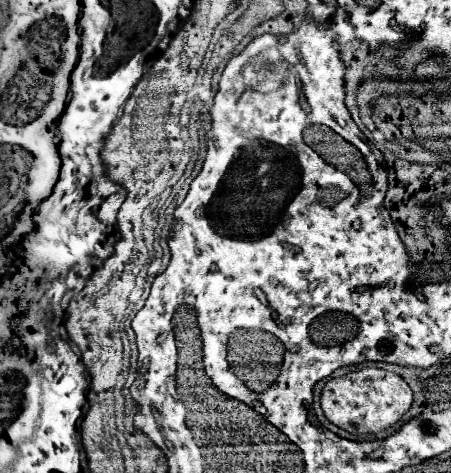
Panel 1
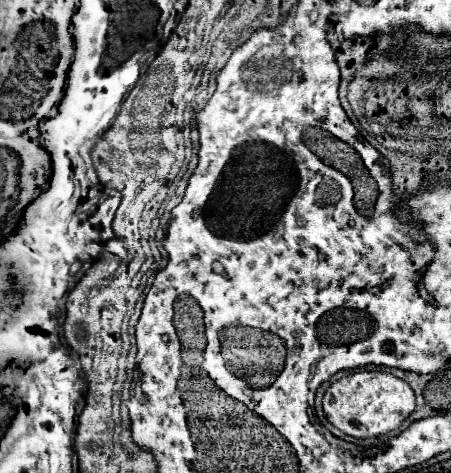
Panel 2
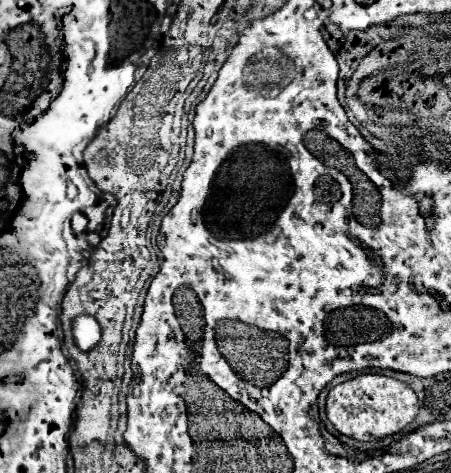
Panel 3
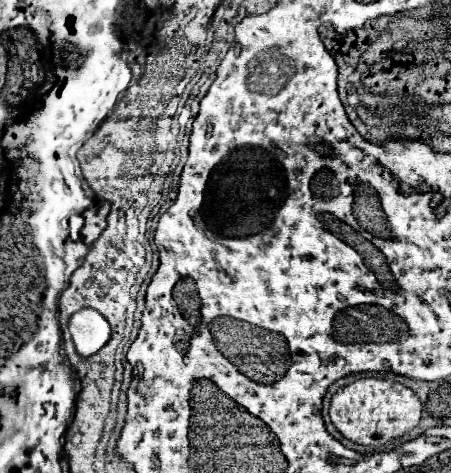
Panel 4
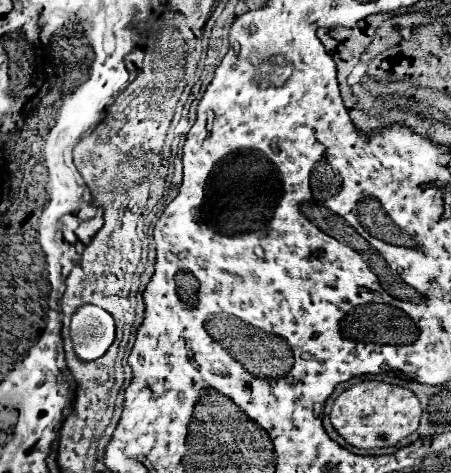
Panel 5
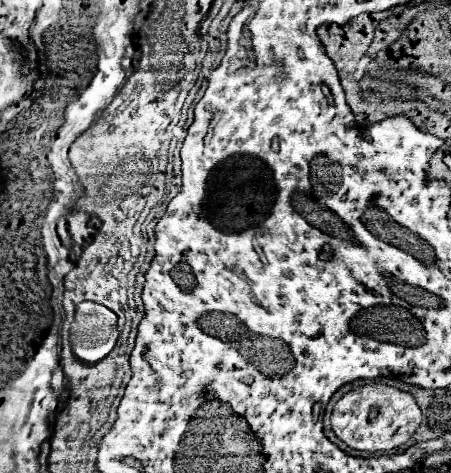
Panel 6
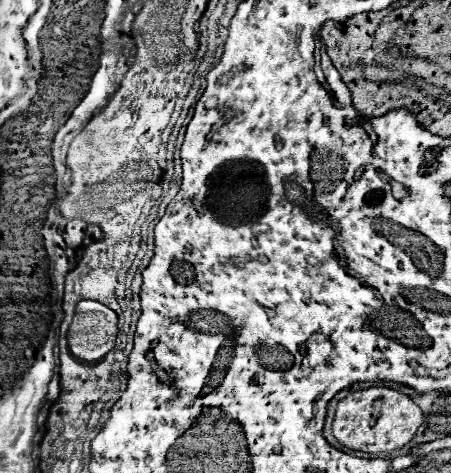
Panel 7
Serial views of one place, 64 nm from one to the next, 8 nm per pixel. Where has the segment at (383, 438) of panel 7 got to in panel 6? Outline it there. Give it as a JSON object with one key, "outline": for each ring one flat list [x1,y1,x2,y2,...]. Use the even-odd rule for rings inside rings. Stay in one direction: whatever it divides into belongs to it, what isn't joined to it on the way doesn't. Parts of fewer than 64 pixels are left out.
{"outline":[[366,384,344,394,332,412,334,434,354,450,388,452,406,444,422,422,422,412,416,400,388,384]]}

